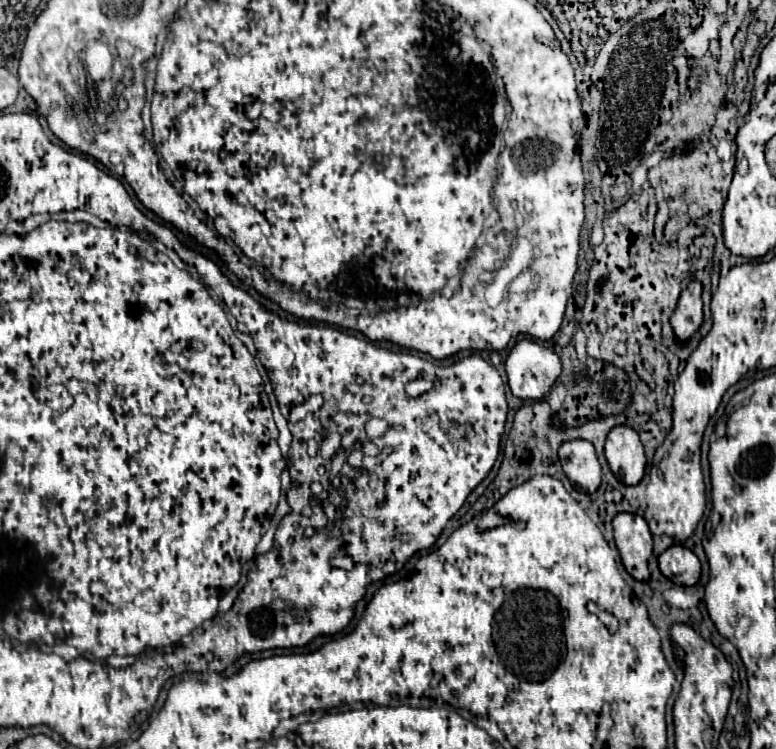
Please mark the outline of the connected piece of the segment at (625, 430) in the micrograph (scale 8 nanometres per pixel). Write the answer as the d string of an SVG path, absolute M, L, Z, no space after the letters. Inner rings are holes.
M614 427L608 433L606 459L614 477L624 485L638 485L644 477L644 447L638 433L630 427Z

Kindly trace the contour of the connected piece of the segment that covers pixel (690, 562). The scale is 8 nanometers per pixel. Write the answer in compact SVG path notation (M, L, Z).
M672 545L668 547L660 557L660 571L674 581L676 585L696 585L700 579L700 561L698 557L682 547L682 545Z

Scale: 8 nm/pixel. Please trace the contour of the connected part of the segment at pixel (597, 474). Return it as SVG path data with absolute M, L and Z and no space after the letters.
M576 439L560 445L558 449L562 469L572 485L586 493L594 493L600 487L602 469L592 443Z

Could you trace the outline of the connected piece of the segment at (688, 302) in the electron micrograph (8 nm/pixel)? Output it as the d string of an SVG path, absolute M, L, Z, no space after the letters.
M692 279L688 283L688 287L680 293L680 299L678 299L678 305L672 313L672 327L674 327L674 333L680 341L686 341L690 339L698 327L702 325L702 283L698 279Z

